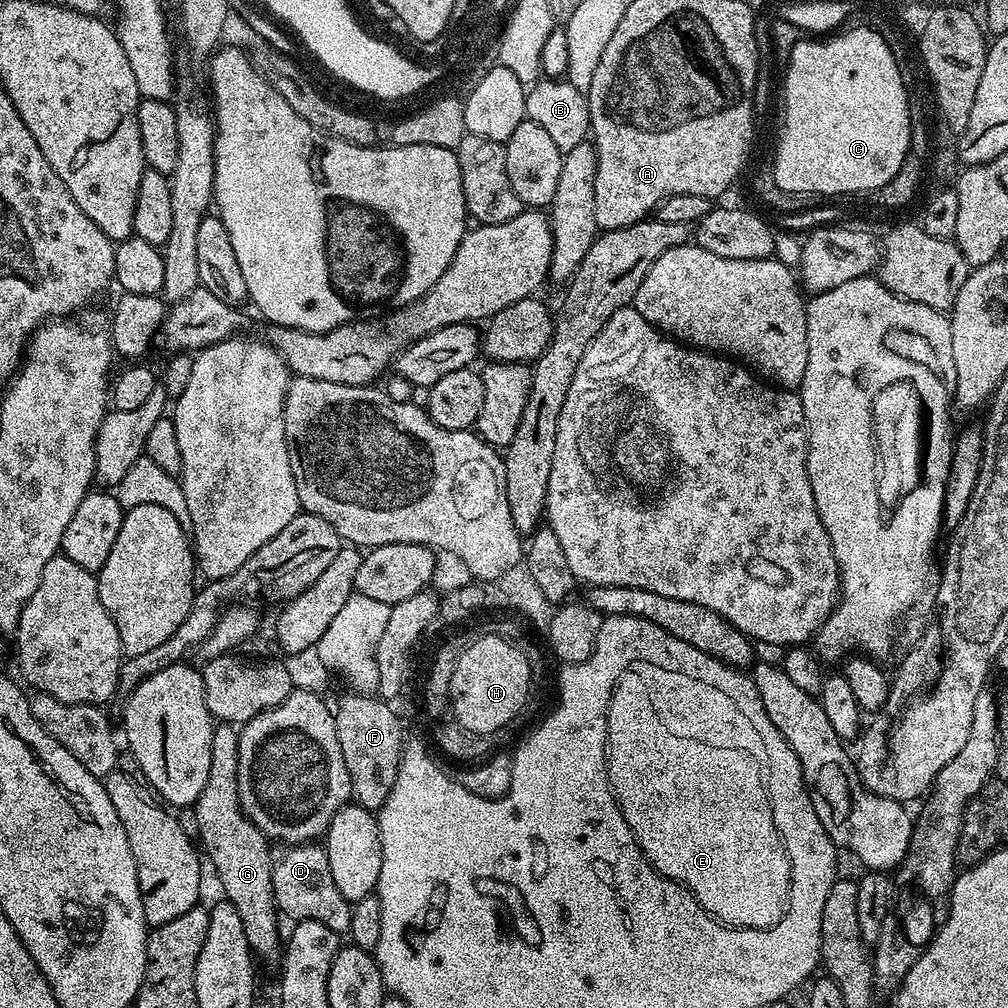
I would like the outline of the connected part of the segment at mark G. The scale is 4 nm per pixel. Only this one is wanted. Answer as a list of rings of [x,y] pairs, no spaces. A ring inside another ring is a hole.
[[[217,723],[212,730],[210,746],[210,778],[206,790],[196,799],[196,828],[200,831],[199,843],[203,855],[212,863],[220,879],[223,899],[238,910],[242,926],[246,930],[246,942],[253,953],[260,956],[279,957],[282,952],[282,932],[274,886],[272,885],[272,848],[268,837],[263,836],[246,818],[238,798],[238,742],[240,733],[231,723]],[[204,843],[204,848],[203,844]],[[280,919],[280,920],[279,920]]]

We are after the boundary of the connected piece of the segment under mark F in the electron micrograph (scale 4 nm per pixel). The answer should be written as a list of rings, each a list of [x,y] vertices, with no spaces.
[[[372,694],[352,695],[356,696],[342,697],[340,705],[334,708],[338,740],[342,746],[342,756],[346,758],[346,768],[350,770],[355,803],[361,808],[378,810],[386,802],[396,781],[400,753],[406,747],[404,732],[389,701]]]

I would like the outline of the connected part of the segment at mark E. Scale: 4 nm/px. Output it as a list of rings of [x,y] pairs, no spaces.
[[[634,664],[627,668],[620,680],[616,684],[616,689],[612,691],[612,701],[608,704],[608,783],[612,786],[612,793],[616,795],[616,804],[622,810],[622,814],[626,818],[626,822],[630,826],[630,830],[634,834],[636,844],[644,851],[645,858],[656,871],[664,876],[669,876],[678,884],[683,884],[696,901],[703,906],[710,916],[715,916],[717,921],[723,922],[734,928],[769,928],[774,926],[784,917],[784,909],[788,907],[788,891],[792,885],[792,871],[790,870],[790,862],[788,855],[784,849],[783,842],[780,841],[778,830],[774,826],[774,818],[772,811],[768,805],[768,790],[766,787],[766,776],[764,773],[763,764],[764,747],[762,746],[762,738],[758,738],[758,730],[754,730],[752,723],[746,719],[746,714],[742,714],[742,710],[738,710],[738,706],[734,706],[734,702],[730,698],[726,698],[726,694],[722,694],[722,690],[714,690],[714,686],[706,686],[706,682],[698,682],[698,678],[686,678],[686,674],[682,670],[675,668],[663,668],[657,664]]]

